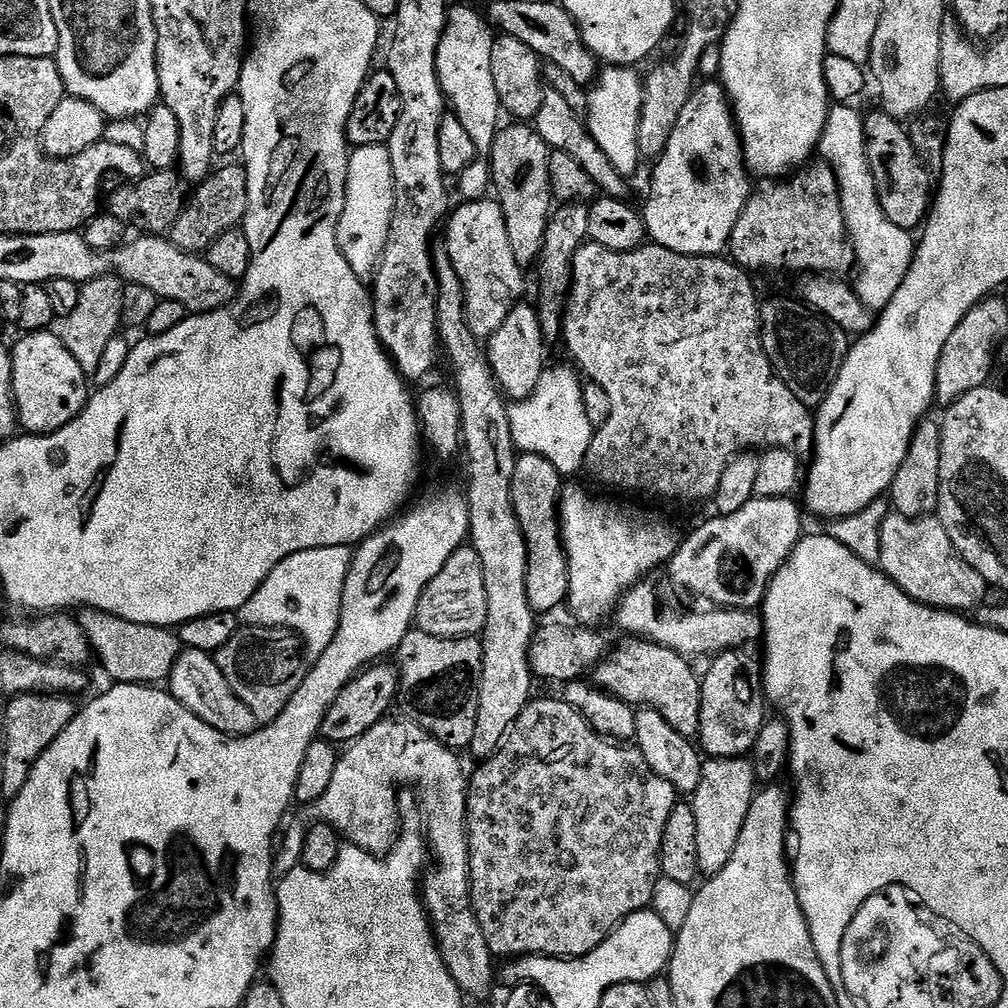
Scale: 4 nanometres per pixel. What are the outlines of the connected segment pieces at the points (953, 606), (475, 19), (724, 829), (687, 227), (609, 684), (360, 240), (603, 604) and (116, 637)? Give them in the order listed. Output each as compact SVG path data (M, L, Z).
M893 511L882 522L882 554L878 565L910 598L919 604L929 604L932 608L942 608L957 614L968 614L981 607L990 593L990 586L958 554L946 526L935 515L919 516L917 520L906 518Z
M451 7L447 24L443 30L442 40L438 48L439 82L453 113L458 118L469 137L473 139L476 159L457 177L458 192L463 201L478 201L489 197L493 189L491 156L496 135L502 121L502 109L498 92L495 89L494 74L491 69L491 55L495 35L491 25L479 14L466 7Z
M739 756L726 760L705 759L698 790L691 793L690 803L698 822L698 866L705 877L717 876L734 855L742 825L750 811L750 802L758 791L758 781L751 759Z
M704 82L693 91L678 118L676 129L670 134L663 156L655 164L652 193L642 207L647 239L666 250L687 256L721 255L729 247L734 226L750 195L750 173L744 163L744 145L740 143L740 129L736 127L736 118L723 84Z
M624 638L592 669L590 676L596 687L604 689L614 698L637 710L647 707L658 710L658 714L662 714L662 718L666 718L678 734L696 738L700 734L702 710L701 677L688 664L691 664L689 657L680 656L652 640Z
M378 145L355 149L348 158L346 202L336 231L338 246L354 274L368 278L375 273L386 246L393 210L394 174L387 147Z
M572 484L560 494L560 537L564 539L564 549L570 570L570 590L567 607L577 621L585 626L599 625L604 615L611 613L620 602L620 597L635 584L645 579L647 572L656 567L667 565L675 552L680 548L681 533L676 533L664 520L656 516L647 516L644 512L635 512L632 508L619 508L608 500L592 500L584 488Z
M93 608L81 611L78 619L92 647L93 657L98 664L100 660L105 674L116 684L159 685L167 681L174 670L174 662L178 662L182 645L179 635L171 628L130 622Z

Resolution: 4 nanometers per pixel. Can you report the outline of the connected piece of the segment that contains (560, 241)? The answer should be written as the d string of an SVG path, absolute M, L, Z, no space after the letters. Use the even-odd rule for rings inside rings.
M577 202L561 204L548 217L548 229L544 235L544 246L540 251L540 293L534 299L534 307L545 337L559 337L564 326L564 311L568 308L568 296L572 292L572 263L574 254L582 245L589 243L590 214L588 204Z

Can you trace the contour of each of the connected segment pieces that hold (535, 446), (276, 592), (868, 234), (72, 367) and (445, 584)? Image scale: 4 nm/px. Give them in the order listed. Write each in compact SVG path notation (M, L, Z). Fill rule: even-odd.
M549 367L543 374L537 388L525 400L509 403L508 417L510 418L510 434L521 453L538 454L560 472L561 477L572 478L576 471L585 467L590 450L590 442L594 429L590 418L586 418L586 406L583 402L584 384L575 367Z
M326 546L325 548L315 548L314 550L302 550L298 554L290 554L262 582L262 586L238 610L238 619L241 625L254 628L291 628L301 640L309 657L321 656L330 646L330 642L336 636L338 624L340 622L340 611L342 610L342 594L346 586L348 571L352 569L352 558L354 552L349 546Z
M833 103L828 110L826 126L822 130L818 156L834 170L838 182L848 238L856 250L856 293L858 298L862 298L862 306L879 314L886 306L890 306L890 298L898 294L898 286L902 286L902 278L906 278L912 259L916 256L917 241L913 233L902 230L902 226L894 226L894 222L886 218L886 210L882 210L878 202L878 190L874 186L874 174L870 170L866 154L864 118L865 113L859 112L852 104Z
M55 331L30 332L19 337L21 340L16 345L12 344L12 393L16 403L16 414L20 417L20 428L25 433L34 436L49 436L51 432L62 430L74 418L82 414L90 399L90 387L88 388L89 373L78 366L74 354L66 350L66 346L60 341Z
M465 546L454 550L450 558L446 558L446 566L438 570L438 574L424 588L422 598L416 607L415 627L426 634L434 634L438 638L459 640L461 636L479 637L486 626L486 578L482 578L482 562L476 551Z

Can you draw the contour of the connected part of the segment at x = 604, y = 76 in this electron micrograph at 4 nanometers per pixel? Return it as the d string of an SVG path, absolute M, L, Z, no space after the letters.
M632 66L605 67L599 73L598 83L588 94L588 133L596 139L598 146L602 146L606 158L610 158L610 162L614 162L614 166L626 178L632 178L642 163L638 150L638 122L644 101L644 80L636 71Z

